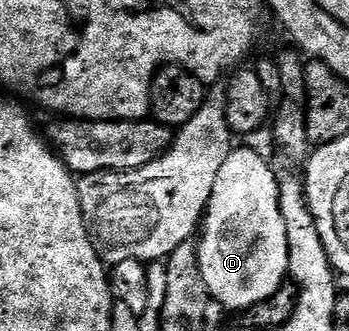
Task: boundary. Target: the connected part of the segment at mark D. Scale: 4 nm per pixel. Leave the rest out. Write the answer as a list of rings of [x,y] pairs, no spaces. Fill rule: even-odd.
[[[232,148],[225,163],[221,163],[217,183],[213,183],[213,195],[207,204],[207,212],[203,214],[197,252],[201,279],[210,300],[227,309],[251,311],[256,305],[270,300],[288,280],[289,245],[279,206],[279,178],[276,170],[271,170],[270,163],[257,150]]]

